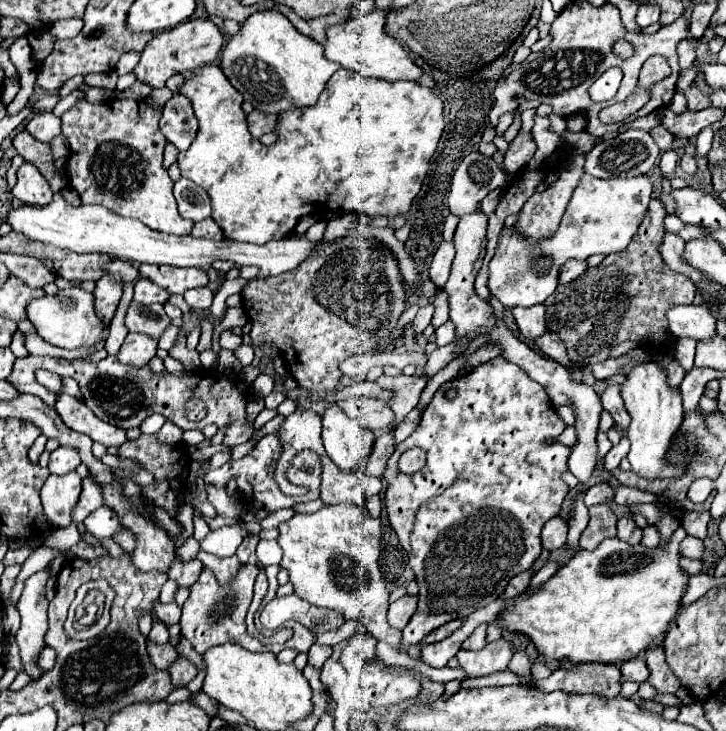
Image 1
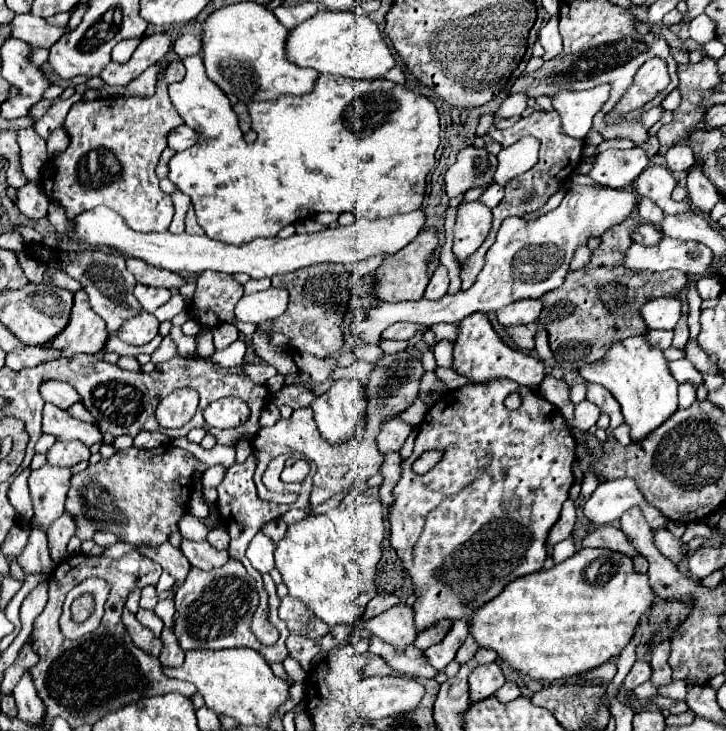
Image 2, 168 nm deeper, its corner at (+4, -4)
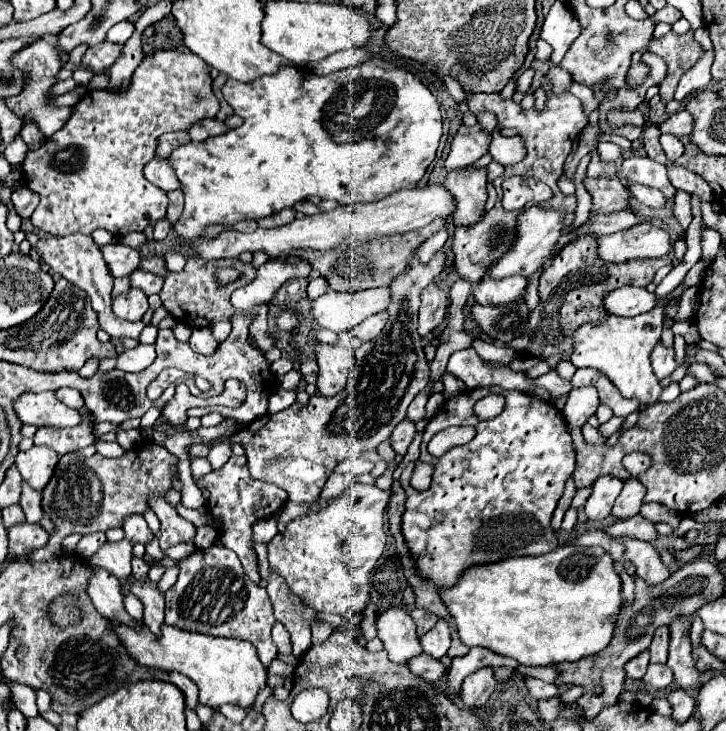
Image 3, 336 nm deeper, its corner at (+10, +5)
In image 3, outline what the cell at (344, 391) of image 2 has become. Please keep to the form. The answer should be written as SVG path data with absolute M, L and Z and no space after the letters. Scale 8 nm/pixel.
M315 345L315 357L319 363L319 377L317 377L317 393L325 397L337 395L337 391L345 389L349 373L355 365L353 349L343 345Z

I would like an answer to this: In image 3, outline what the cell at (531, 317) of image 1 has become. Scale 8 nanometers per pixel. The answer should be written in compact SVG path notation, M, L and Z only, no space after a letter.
M521 275L497 279L483 279L475 289L475 301L479 305L505 305L519 301L525 293L527 279Z

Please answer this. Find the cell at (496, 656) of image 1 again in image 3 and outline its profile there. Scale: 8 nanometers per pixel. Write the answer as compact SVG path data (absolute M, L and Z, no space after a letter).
M491 667L475 671L473 675L469 675L463 681L461 699L469 707L481 707L481 705L487 703L489 695L495 691L495 685L497 685L497 681L495 681L495 675L493 675Z

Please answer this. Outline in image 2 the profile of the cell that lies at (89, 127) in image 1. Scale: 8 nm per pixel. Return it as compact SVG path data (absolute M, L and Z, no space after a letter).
M179 60L171 62L165 68L163 76L157 76L157 90L153 96L137 98L137 96L121 96L121 98L97 98L93 102L83 100L71 108L65 118L63 128L69 134L69 146L59 156L51 158L43 170L43 192L47 198L65 208L67 220L73 220L81 212L93 210L103 204L115 210L129 228L135 232L163 232L169 228L173 220L173 202L171 196L159 188L159 178L155 176L155 166L161 152L167 148L167 136L173 128L183 124L183 118L177 114L175 106L169 100L167 86L173 82L181 82L185 78L185 68Z

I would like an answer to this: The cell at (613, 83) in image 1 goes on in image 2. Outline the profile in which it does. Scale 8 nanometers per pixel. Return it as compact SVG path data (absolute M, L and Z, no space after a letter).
M609 86L584 91L561 90L553 94L553 110L560 115L563 130L573 138L585 138L591 130L593 116L607 100Z

